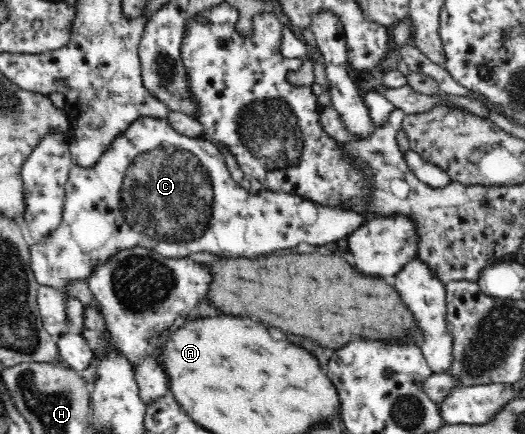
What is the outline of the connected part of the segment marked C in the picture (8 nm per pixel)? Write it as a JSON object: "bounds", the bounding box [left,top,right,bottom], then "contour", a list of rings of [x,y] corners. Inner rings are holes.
{"bounds":[30,117,368,334],"contour":[[[143,117],[134,120],[130,126],[127,126],[126,130],[122,130],[118,136],[114,136],[114,140],[110,142],[108,148],[104,150],[102,156],[98,158],[98,162],[94,164],[94,166],[88,168],[76,165],[71,166],[69,178],[64,189],[62,220],[60,220],[60,224],[58,224],[54,230],[50,230],[50,234],[46,234],[44,239],[31,247],[30,266],[32,267],[36,282],[38,282],[38,286],[50,286],[54,289],[58,289],[58,291],[64,295],[64,305],[66,305],[66,310],[64,311],[66,311],[67,325],[76,326],[79,330],[78,334],[83,334],[83,325],[84,322],[86,322],[86,306],[84,306],[73,294],[69,294],[67,286],[76,281],[84,281],[84,283],[87,283],[88,277],[97,266],[103,265],[116,253],[120,253],[121,250],[132,250],[136,247],[144,247],[148,250],[158,252],[166,258],[186,258],[190,256],[190,254],[194,254],[194,252],[212,252],[212,254],[217,254],[224,259],[235,259],[240,257],[249,259],[258,258],[259,256],[273,254],[274,252],[280,253],[286,249],[294,248],[294,246],[298,246],[300,242],[307,242],[312,246],[332,244],[340,240],[340,238],[349,237],[350,234],[357,228],[360,228],[367,219],[368,218],[362,217],[362,215],[358,213],[354,213],[354,211],[325,207],[294,194],[282,192],[274,193],[266,189],[260,191],[257,195],[250,194],[250,192],[241,188],[232,179],[223,151],[211,140],[206,139],[204,135],[194,138],[182,136],[182,134],[176,133],[174,127],[166,119]]]}

